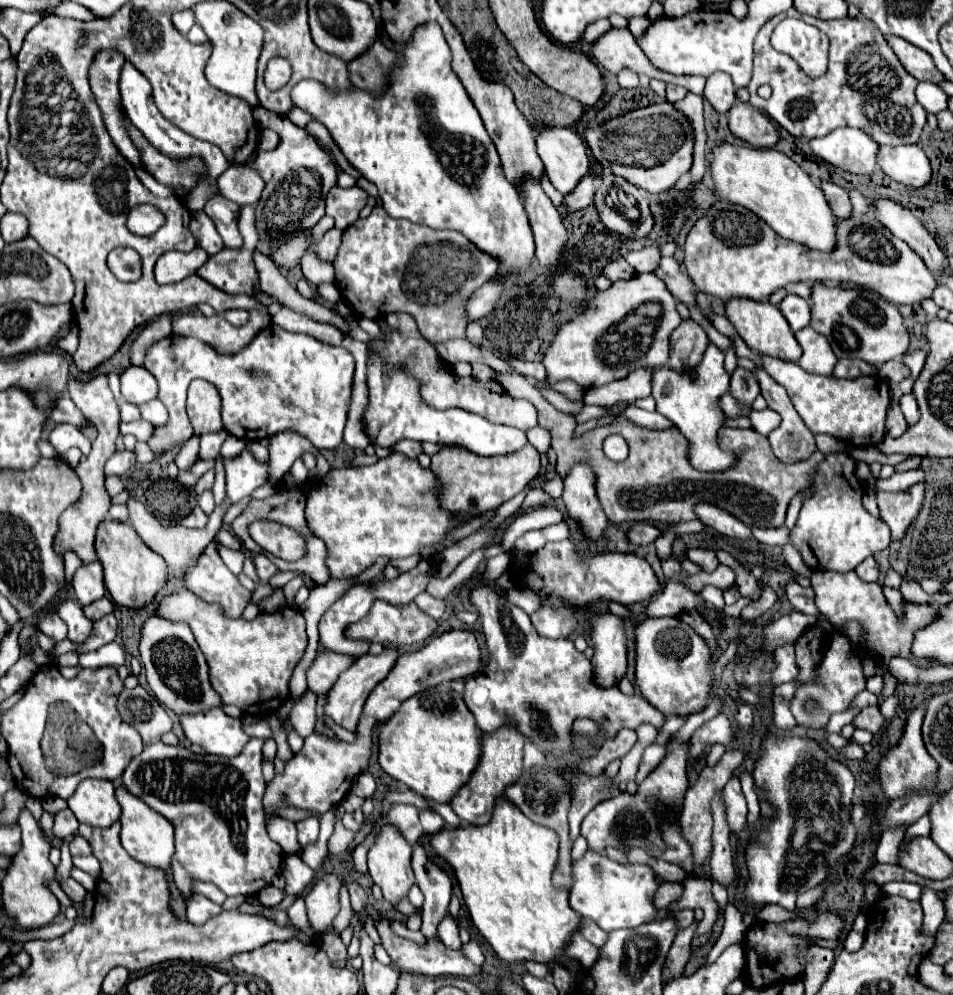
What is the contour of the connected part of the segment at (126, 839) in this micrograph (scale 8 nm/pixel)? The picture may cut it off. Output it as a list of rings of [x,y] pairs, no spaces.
[[[116,788],[116,798],[122,806],[122,816],[120,816],[120,822],[122,822],[122,846],[130,852],[130,854],[140,854],[140,862],[150,866],[150,868],[158,868],[162,872],[168,872],[170,864],[172,864],[172,858],[176,854],[176,848],[174,848],[174,828],[172,824],[160,816],[158,812],[154,812],[152,808],[148,808],[142,800],[138,800],[136,796],[128,796],[128,792],[124,788]]]

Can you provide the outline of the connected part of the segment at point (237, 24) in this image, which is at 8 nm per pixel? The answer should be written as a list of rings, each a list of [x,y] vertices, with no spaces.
[[[204,2],[196,4],[192,10],[196,14],[196,22],[200,22],[212,44],[212,56],[206,66],[206,80],[214,88],[230,96],[242,98],[252,106],[258,104],[254,80],[256,80],[256,60],[262,48],[262,28],[228,2]]]

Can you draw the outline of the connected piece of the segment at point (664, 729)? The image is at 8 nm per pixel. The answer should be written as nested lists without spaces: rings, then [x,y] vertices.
[[[671,715],[666,718],[664,725],[661,727],[657,738],[656,744],[665,745],[667,740],[672,737],[685,723],[686,717]]]

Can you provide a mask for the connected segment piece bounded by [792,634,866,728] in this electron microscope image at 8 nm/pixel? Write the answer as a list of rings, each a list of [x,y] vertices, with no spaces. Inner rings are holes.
[[[842,634],[832,636],[826,648],[824,664],[820,664],[820,672],[816,672],[816,676],[820,676],[820,684],[802,684],[796,690],[796,700],[792,700],[792,714],[798,720],[798,724],[806,728],[822,728],[826,726],[830,714],[846,712],[852,706],[852,700],[864,690],[864,682],[866,682],[862,674],[862,662],[860,658],[852,656],[852,644]],[[808,698],[814,698],[818,702],[818,710],[814,714],[804,712],[804,702]]]

